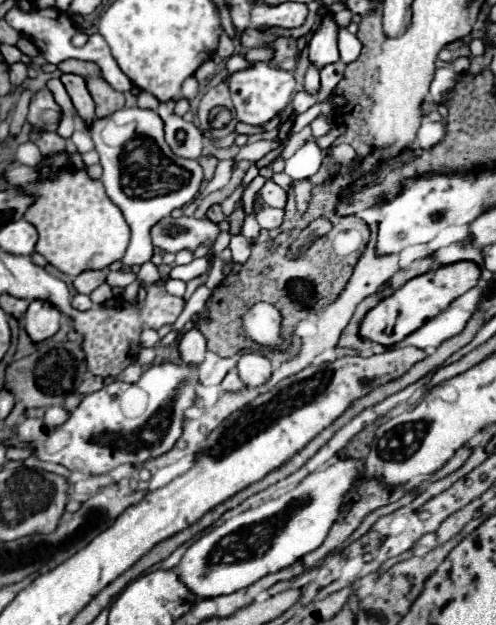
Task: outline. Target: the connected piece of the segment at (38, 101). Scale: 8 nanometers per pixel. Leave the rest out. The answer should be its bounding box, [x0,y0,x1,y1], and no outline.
[28,88,58,128]

